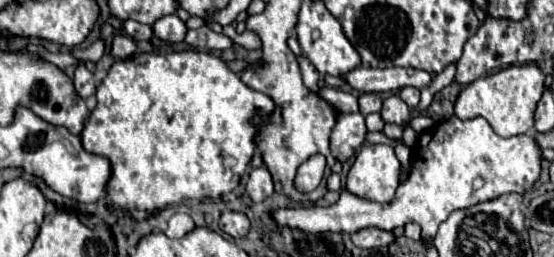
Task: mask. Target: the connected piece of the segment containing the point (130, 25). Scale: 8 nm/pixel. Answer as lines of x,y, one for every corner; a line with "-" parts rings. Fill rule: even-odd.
125,20
123,28
125,28
125,34
133,40
151,40
153,38
153,28
149,24
141,24
137,20

